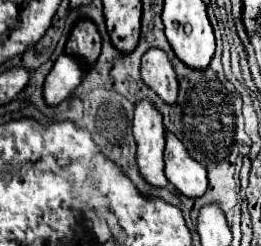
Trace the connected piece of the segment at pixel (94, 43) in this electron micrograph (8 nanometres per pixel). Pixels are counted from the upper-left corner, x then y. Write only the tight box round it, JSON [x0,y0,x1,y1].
[65,18,101,70]

